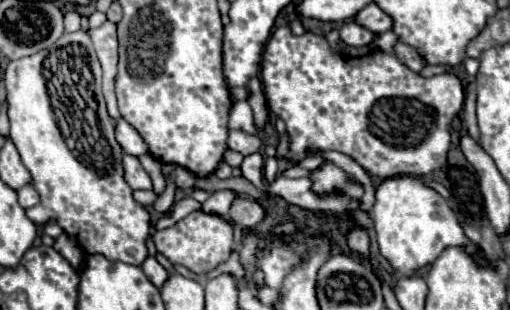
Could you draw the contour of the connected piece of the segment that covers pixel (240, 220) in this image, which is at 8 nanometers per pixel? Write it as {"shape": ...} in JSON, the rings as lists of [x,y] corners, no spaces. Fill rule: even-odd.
{"shape":[[[236,198],[230,206],[230,212],[228,212],[230,220],[234,222],[234,232],[242,232],[242,228],[246,226],[256,226],[258,222],[264,220],[266,216],[266,210],[260,202],[256,200],[250,200],[250,198]]]}

